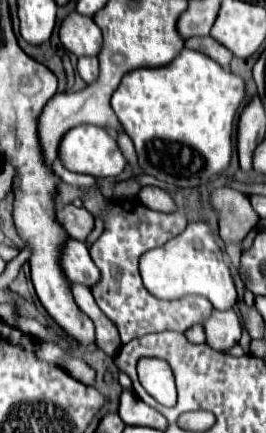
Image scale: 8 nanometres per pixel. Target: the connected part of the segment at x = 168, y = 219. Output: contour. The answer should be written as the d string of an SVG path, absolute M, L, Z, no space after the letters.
M100 194L86 196L84 206L94 216L104 216L104 222L106 222L102 236L90 246L90 256L102 272L102 278L98 286L94 286L92 294L100 310L116 324L122 344L150 332L174 330L174 332L184 334L194 324L204 324L206 318L210 318L214 306L206 298L190 296L190 298L180 298L180 300L170 300L170 302L158 300L144 288L142 276L138 270L138 258L144 252L156 246L162 246L164 242L178 236L186 228L188 218L182 208L166 214L166 212L150 210L136 200L118 200L104 206L104 196Z

